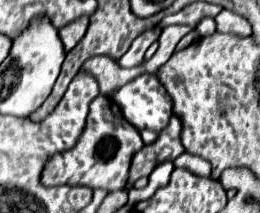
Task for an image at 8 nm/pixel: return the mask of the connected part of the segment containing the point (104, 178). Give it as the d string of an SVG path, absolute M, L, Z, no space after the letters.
M96 96L90 104L90 112L86 118L86 128L82 136L78 138L76 146L72 150L66 150L62 154L56 154L48 160L44 172L42 172L42 184L44 186L88 186L88 188L102 188L106 192L122 190L128 178L128 168L132 162L132 156L144 146L140 132L128 124L122 118L120 108L112 98Z

